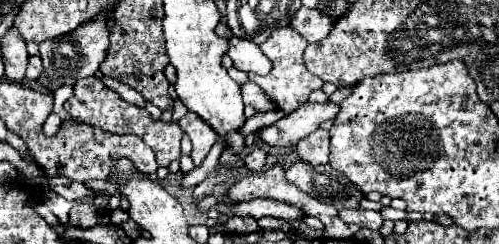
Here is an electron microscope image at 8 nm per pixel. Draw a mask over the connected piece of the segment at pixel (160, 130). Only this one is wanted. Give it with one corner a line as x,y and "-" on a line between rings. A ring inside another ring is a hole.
85,77
83,81
77,81
73,85
73,97
69,101
65,101
65,111
71,113
75,119
95,125
99,129
105,129
109,133
133,133
139,135
153,151
155,151
155,159
159,167
169,167
171,161
179,159
179,143
185,135
185,131
179,127
179,123
175,121
161,121
161,119
153,119
145,107
137,107
131,105
127,101
123,101
113,89
105,87
101,79
93,77

